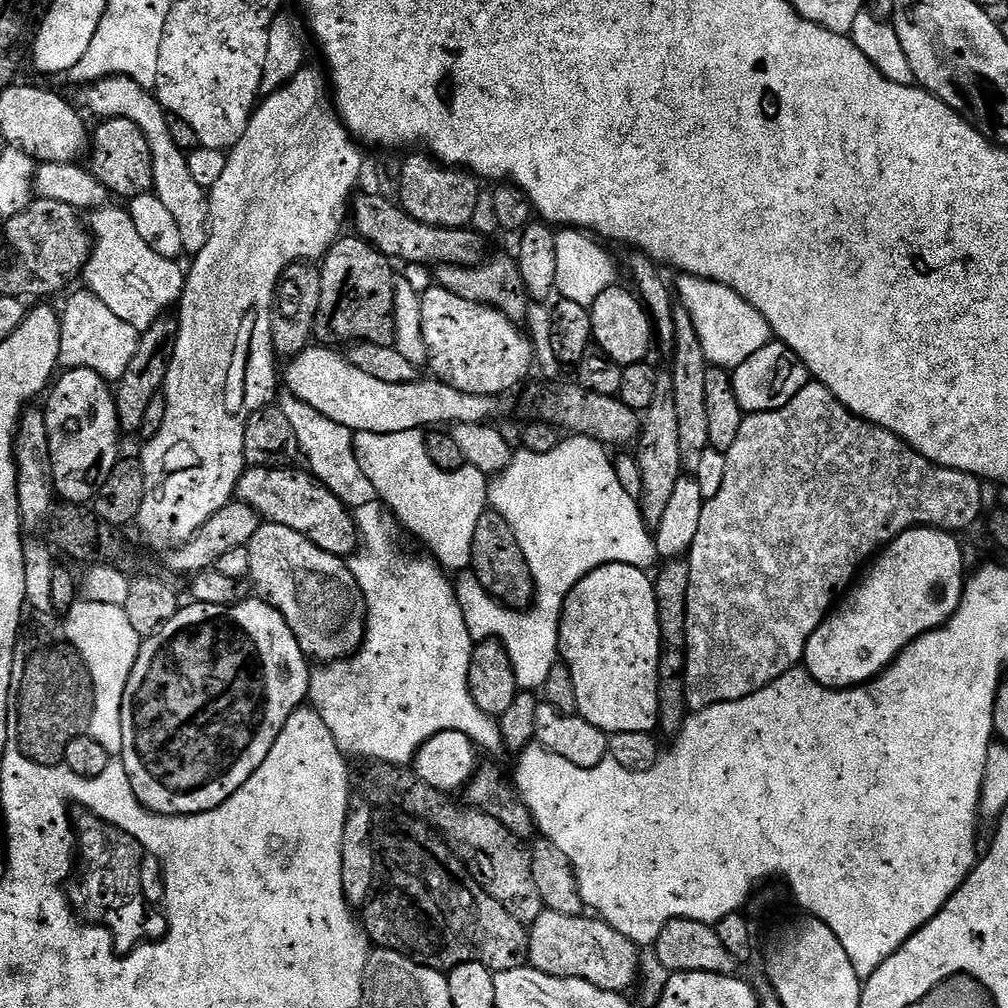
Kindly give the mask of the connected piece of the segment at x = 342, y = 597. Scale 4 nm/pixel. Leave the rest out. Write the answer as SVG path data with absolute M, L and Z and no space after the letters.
M267 522L261 523L258 534L254 534L247 548L250 550L250 584L255 595L277 608L282 618L286 618L305 656L316 662L331 662L343 660L360 649L364 642L364 630L368 627L368 608L364 605L364 595L356 581L356 572L348 569L347 559L326 554L326 550L314 546L314 542L298 534L298 530L290 530L290 526Z

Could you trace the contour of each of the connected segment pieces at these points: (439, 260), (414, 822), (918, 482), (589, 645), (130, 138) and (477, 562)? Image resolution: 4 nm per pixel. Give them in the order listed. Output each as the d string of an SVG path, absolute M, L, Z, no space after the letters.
M360 196L354 200L356 204L355 235L367 244L373 244L389 261L405 260L408 264L453 264L473 268L476 264L483 264L486 259L484 253L485 237L471 227L460 229L435 228L410 218L400 207L399 203L387 200L384 196Z
M385 811L374 822L374 854L376 884L362 909L362 923L369 941L376 942L380 936L379 947L401 952L427 968L451 970L459 964L478 962L498 973L525 967L529 929L483 889L435 828L415 816Z
M810 382L806 385L805 388L802 389L802 391L784 408L779 408L773 412L754 412L745 415L744 421L742 422L742 430L738 432L738 439L734 442L734 446L730 446L730 450L726 455L728 457L728 461L726 462L726 482L722 484L722 490L718 492L713 500L704 501L702 518L700 519L698 526L698 538L692 543L692 550L686 558L688 569L690 570L690 590L688 591L688 609L686 610L688 661L686 662L686 670L684 671L684 677L686 678L686 690L684 693L686 694L688 707L692 712L700 712L704 708L710 708L715 704L721 704L722 702L738 702L742 698L746 698L750 694L762 690L767 684L773 684L778 678L782 678L782 674L786 674L790 669L797 667L804 659L804 651L810 642L810 638L814 634L814 630L818 630L818 626L825 618L827 618L828 613L837 607L841 597L853 587L854 581L861 575L865 565L867 565L877 553L887 548L893 540L898 539L904 532L909 532L911 528L941 528L943 532L960 534L960 531L962 531L963 528L970 527L971 524L979 518L980 511L984 508L983 486L985 487L985 485L982 483L981 477L971 476L968 472L959 472L953 468L939 468L937 464L931 464L925 456L915 452L905 440L898 438L894 433L890 430L886 430L882 426L871 424L868 420L856 416L846 406L842 406L842 402L838 402L838 398L834 398L834 394L830 394L830 390L826 386L822 386L815 382Z
M607 564L596 568L566 598L564 613L560 619L560 660L574 674L574 695L578 698L576 712L590 726L598 726L598 730L615 734L617 732L650 732L655 733L660 723L660 619L658 618L658 602L656 601L656 585L653 577L643 568L635 568L629 564Z
M113 116L105 119L90 136L90 171L102 186L113 196L131 198L141 196L143 192L152 192L152 155L147 138L134 122L126 118Z
M489 510L478 518L478 530L474 530L471 571L475 572L485 590L501 604L524 610L533 603L536 583L532 581L532 571L526 562L526 554L522 554L522 546L518 546L516 531L510 522L506 522L506 518L502 518L502 514Z

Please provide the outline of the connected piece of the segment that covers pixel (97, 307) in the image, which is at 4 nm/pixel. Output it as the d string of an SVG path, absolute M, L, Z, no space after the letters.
M81 290L76 292L68 300L64 312L62 308L62 323L60 326L60 364L65 369L69 368L89 368L104 377L109 382L118 382L122 374L126 374L126 366L130 366L130 358L134 358L134 350L138 350L140 332L130 326L130 322L122 322L102 298L98 298L92 292Z

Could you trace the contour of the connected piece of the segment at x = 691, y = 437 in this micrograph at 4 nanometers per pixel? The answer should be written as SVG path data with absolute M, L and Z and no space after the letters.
M683 306L676 309L676 344L680 353L676 356L676 372L672 376L672 392L678 406L678 438L682 446L682 462L689 473L695 474L702 458L710 450L710 414L706 406L706 374L709 363L704 358L694 322Z

